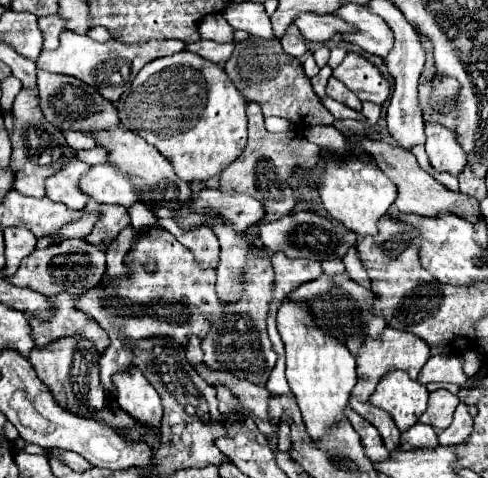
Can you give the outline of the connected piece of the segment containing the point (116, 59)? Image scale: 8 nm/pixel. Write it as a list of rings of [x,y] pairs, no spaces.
[[[65,30],[61,34],[61,44],[57,50],[41,52],[41,56],[37,60],[37,68],[55,72],[55,74],[75,76],[75,78],[83,80],[85,84],[97,88],[107,100],[115,102],[125,92],[125,88],[131,86],[133,78],[147,62],[161,58],[161,56],[171,56],[181,50],[185,50],[183,40],[149,40],[145,44],[123,44],[123,42],[111,38],[107,42],[95,42],[87,34],[77,34],[77,32]]]

